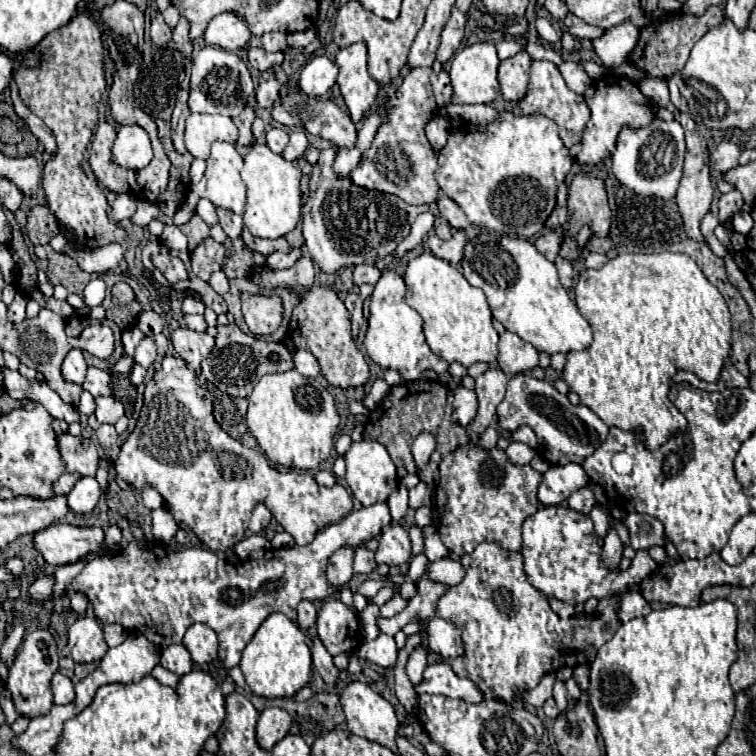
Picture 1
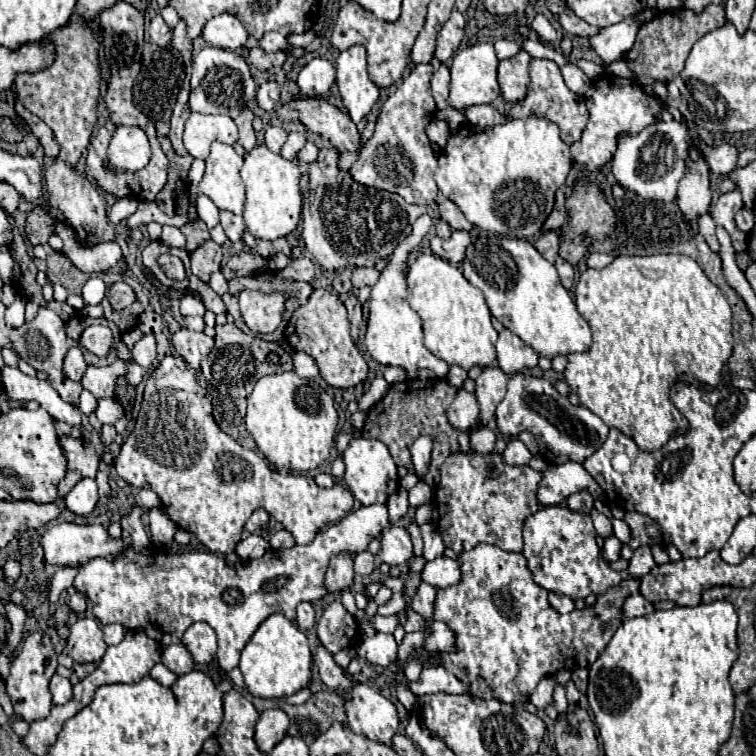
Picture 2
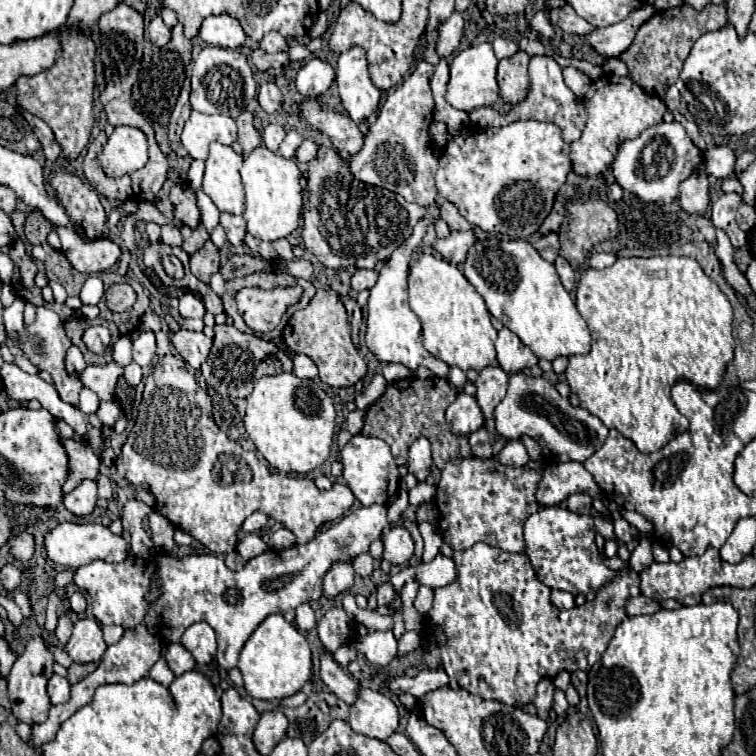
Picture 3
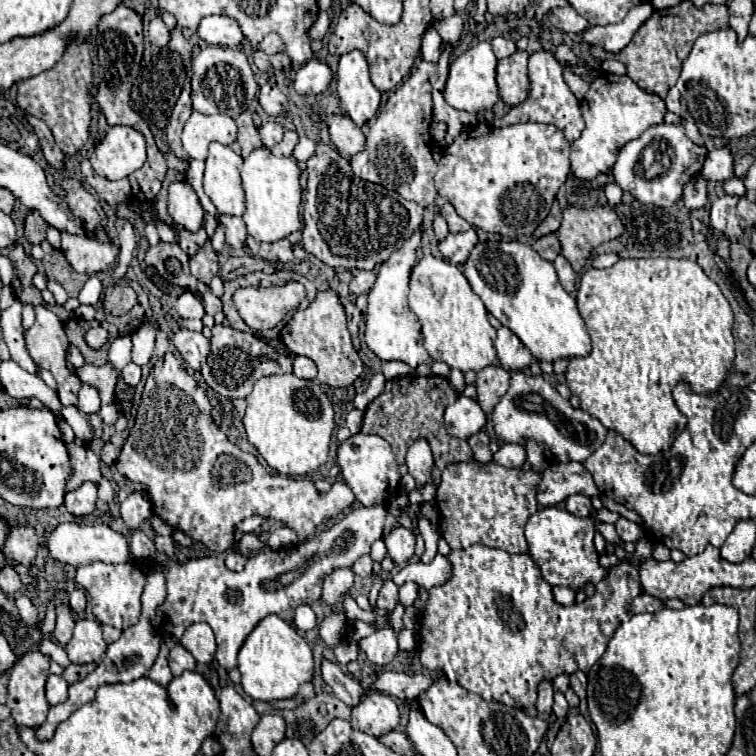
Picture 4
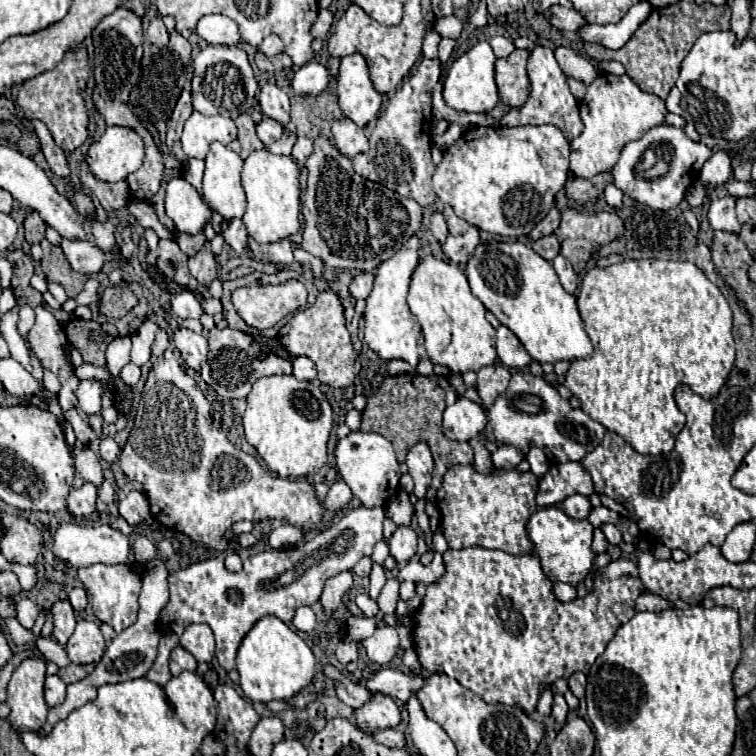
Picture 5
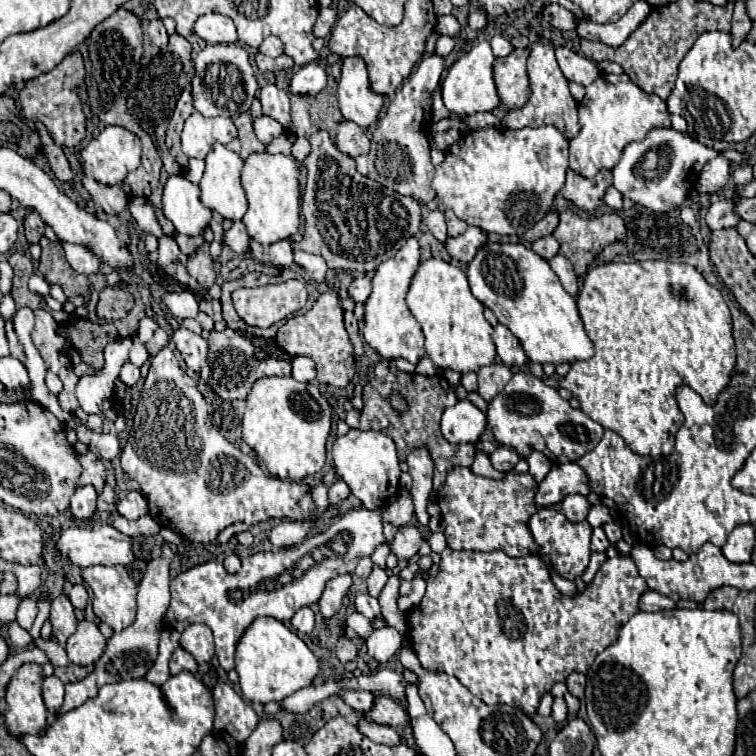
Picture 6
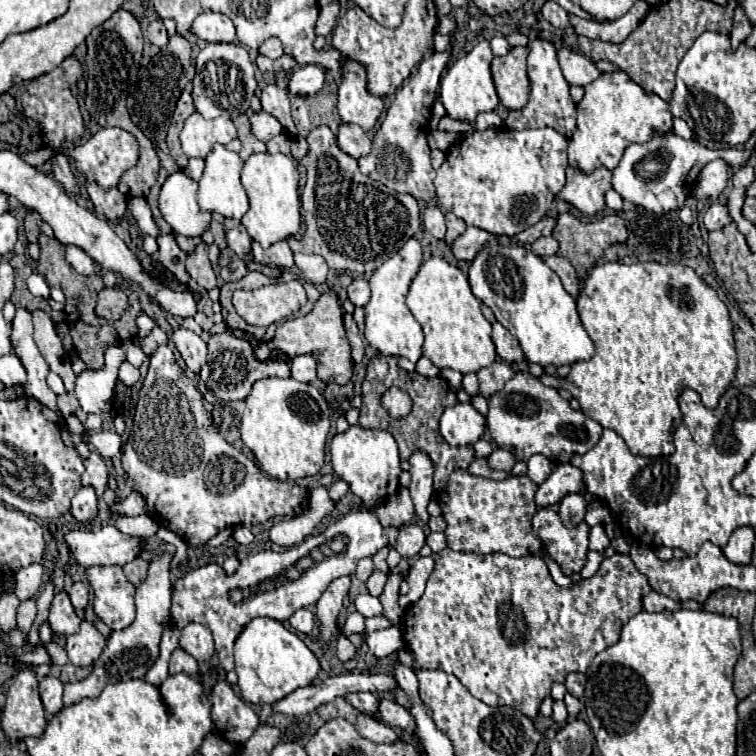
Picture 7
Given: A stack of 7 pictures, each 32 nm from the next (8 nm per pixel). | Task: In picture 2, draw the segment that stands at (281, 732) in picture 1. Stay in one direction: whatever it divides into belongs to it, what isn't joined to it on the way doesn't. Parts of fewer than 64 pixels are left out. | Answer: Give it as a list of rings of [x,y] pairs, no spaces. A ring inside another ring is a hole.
[[[278,708],[262,712],[260,720],[256,724],[256,732],[254,732],[254,740],[256,740],[256,746],[260,748],[260,752],[270,754],[272,748],[286,736],[288,724],[290,724],[288,716]]]

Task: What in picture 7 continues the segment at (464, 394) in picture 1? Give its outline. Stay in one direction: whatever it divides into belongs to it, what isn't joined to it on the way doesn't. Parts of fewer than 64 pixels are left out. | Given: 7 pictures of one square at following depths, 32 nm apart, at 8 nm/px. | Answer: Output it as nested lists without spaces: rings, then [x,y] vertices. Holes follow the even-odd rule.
[[[456,404],[446,408],[440,418],[440,434],[450,446],[474,444],[484,432],[484,416],[472,404]]]

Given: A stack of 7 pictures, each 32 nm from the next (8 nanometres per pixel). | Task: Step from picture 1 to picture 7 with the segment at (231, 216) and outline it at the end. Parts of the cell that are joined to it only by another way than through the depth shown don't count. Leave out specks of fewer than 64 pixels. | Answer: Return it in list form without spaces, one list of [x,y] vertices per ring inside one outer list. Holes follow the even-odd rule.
[[[242,224],[226,232],[226,242],[228,242],[228,248],[232,248],[240,258],[250,254],[252,238],[248,236],[248,232],[246,232],[246,228]]]

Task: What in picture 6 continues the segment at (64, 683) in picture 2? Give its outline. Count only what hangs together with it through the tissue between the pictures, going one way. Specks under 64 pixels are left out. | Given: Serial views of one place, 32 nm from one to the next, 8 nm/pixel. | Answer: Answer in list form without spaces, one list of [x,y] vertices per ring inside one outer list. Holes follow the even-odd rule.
[[[48,676],[42,682],[42,698],[44,698],[44,706],[46,710],[52,714],[62,706],[64,700],[64,684],[60,682],[60,678],[56,676]]]

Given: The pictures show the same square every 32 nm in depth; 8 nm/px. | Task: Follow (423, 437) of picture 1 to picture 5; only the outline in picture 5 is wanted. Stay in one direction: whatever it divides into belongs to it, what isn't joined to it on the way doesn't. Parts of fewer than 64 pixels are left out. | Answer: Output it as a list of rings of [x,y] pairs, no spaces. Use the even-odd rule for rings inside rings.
[[[420,442],[416,446],[412,446],[408,450],[408,458],[406,458],[406,464],[408,464],[408,474],[414,478],[414,496],[418,498],[418,502],[414,502],[414,512],[416,512],[416,520],[418,520],[418,528],[422,530],[424,534],[424,540],[426,544],[430,546],[430,552],[420,556],[420,564],[430,564],[432,562],[432,556],[434,556],[434,550],[432,550],[432,530],[428,526],[428,516],[424,512],[424,506],[426,506],[426,492],[430,488],[430,482],[432,482],[432,470],[434,470],[434,460],[432,460],[432,454],[430,454],[430,448]]]

